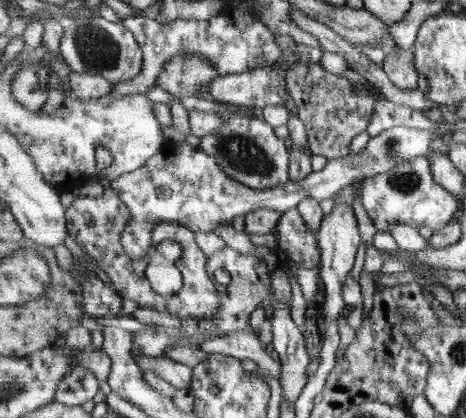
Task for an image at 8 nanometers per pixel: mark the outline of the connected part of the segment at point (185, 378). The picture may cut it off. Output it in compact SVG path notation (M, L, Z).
M138 353L131 355L142 371L149 370L156 372L158 376L164 378L166 382L170 382L177 389L185 388L190 390L193 377L193 368L191 366L166 356L151 357Z

